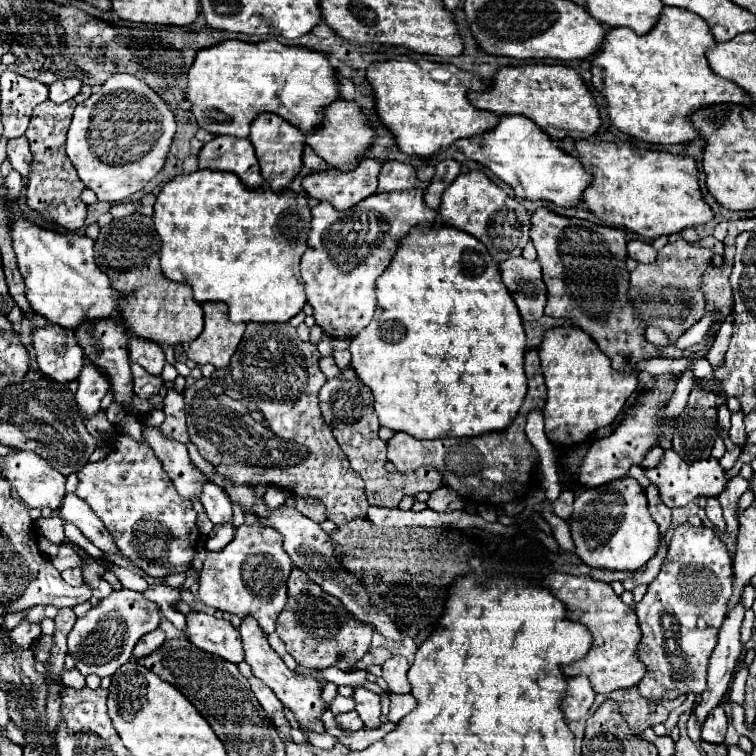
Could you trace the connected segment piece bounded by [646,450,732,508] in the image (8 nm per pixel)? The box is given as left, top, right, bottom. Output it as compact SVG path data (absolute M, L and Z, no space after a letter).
M666 450L666 456L660 462L660 466L654 468L654 470L646 470L646 476L650 478L652 484L658 486L662 502L666 506L670 506L670 508L686 506L690 500L694 500L698 496L706 496L706 498L708 496L720 496L726 490L726 486L728 486L728 482L732 478L720 466L720 460L716 460L712 456L704 458L704 460L696 460L696 462L690 464L690 462L684 462L674 450Z

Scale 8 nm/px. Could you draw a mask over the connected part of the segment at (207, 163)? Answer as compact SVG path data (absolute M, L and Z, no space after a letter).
M236 136L212 138L198 152L198 166L212 170L230 170L238 174L248 188L258 188L264 184L258 160L254 156L254 146L248 138Z

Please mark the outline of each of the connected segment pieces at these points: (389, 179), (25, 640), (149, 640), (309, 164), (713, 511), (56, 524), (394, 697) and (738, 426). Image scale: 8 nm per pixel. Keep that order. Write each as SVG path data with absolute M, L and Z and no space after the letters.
M384 162L380 176L378 176L378 192L394 192L394 190L408 190L408 188L426 188L428 182L422 182L416 176L414 166L404 162Z
M20 622L20 624L18 624L14 630L10 630L8 634L10 634L10 638L12 638L18 646L22 646L22 648L26 650L26 648L32 648L34 642L40 640L42 630L40 630L40 624Z
M154 630L152 634L146 634L140 642L138 642L138 646L134 648L134 658L146 658L146 656L150 656L152 652L156 652L160 646L162 646L162 642L164 642L164 632L162 630Z
M304 148L304 154L302 154L302 162L304 162L304 166L306 168L310 168L310 170L324 170L324 168L328 168L328 164L312 150L312 148Z
M708 498L706 504L706 516L712 520L712 524L722 532L724 530L724 518L722 518L722 506L716 498Z
M38 518L38 520L34 520L34 526L36 526L38 534L46 536L54 544L60 544L64 540L62 524L64 522L60 518Z
M390 694L390 700L390 722L400 722L416 708L416 698L412 694Z
M742 410L732 414L732 426L730 426L728 436L730 436L730 440L732 440L734 444L744 446L744 436L746 436L746 432L744 432L744 412L742 412Z

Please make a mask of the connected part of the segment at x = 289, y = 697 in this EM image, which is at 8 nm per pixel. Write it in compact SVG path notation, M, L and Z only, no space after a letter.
M244 616L242 624L240 624L240 636L242 636L242 644L244 644L244 660L250 664L252 674L256 678L260 678L276 696L278 700L290 708L296 716L296 720L302 724L304 730L314 730L314 732L324 732L324 726L320 722L320 716L326 708L326 704L320 700L320 690L322 686L318 684L318 680L312 674L302 674L302 672L294 672L288 670L288 666L284 664L284 660L270 648L264 632L260 630L258 622L252 616Z

